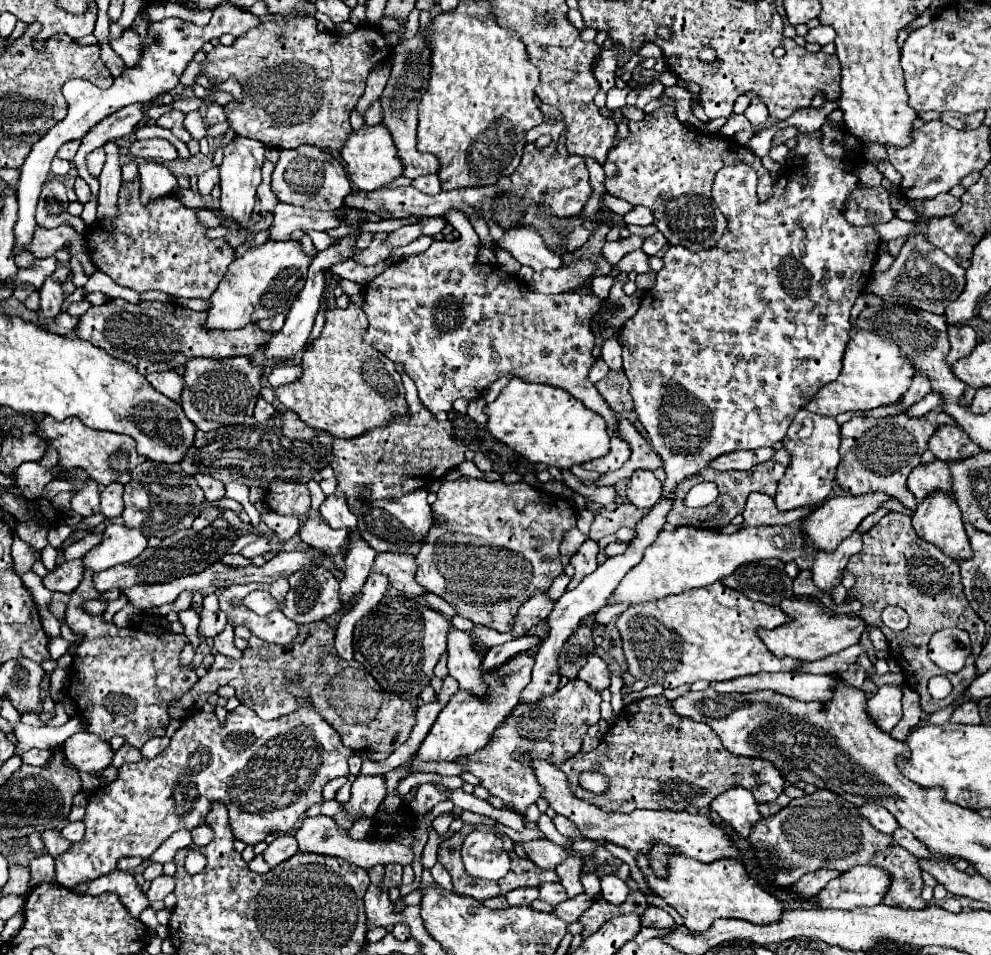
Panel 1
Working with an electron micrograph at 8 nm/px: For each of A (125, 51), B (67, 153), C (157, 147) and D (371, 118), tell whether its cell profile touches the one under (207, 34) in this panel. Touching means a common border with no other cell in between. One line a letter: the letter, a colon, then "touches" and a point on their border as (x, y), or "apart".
A: touches (139, 60)
B: touches (65, 142)
C: apart
D: apart

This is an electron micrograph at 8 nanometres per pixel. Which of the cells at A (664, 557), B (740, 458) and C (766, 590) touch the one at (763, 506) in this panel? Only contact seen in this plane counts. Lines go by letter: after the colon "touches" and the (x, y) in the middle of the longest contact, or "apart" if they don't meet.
A: touches (766, 525)
B: apart
C: apart

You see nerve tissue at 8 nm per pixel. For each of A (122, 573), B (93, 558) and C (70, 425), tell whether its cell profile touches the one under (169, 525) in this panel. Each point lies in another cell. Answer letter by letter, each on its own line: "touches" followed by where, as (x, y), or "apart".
A: touches (176, 531)
B: touches (136, 528)
C: touches (132, 472)

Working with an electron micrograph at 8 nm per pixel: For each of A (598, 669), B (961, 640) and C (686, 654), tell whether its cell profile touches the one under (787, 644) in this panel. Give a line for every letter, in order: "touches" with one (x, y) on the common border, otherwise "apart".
A: apart
B: apart
C: touches (772, 629)

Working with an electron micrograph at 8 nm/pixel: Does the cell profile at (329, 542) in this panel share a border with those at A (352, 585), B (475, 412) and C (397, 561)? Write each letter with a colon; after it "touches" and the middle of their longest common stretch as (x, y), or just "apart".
A: touches (344, 562)
B: apart
C: apart

